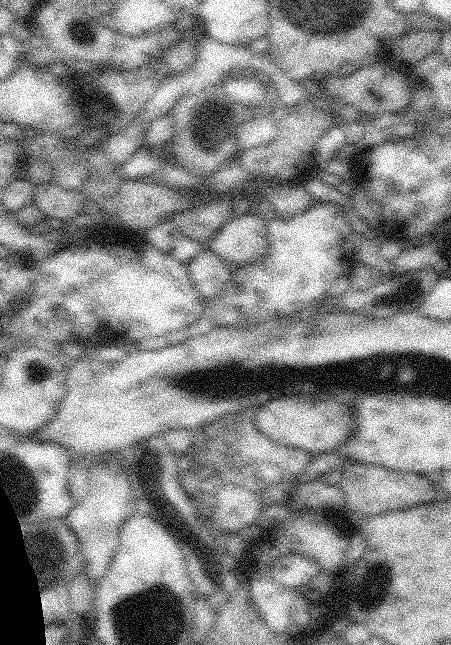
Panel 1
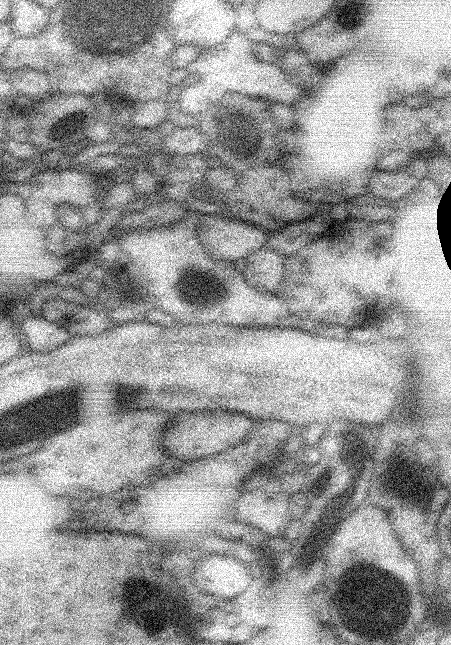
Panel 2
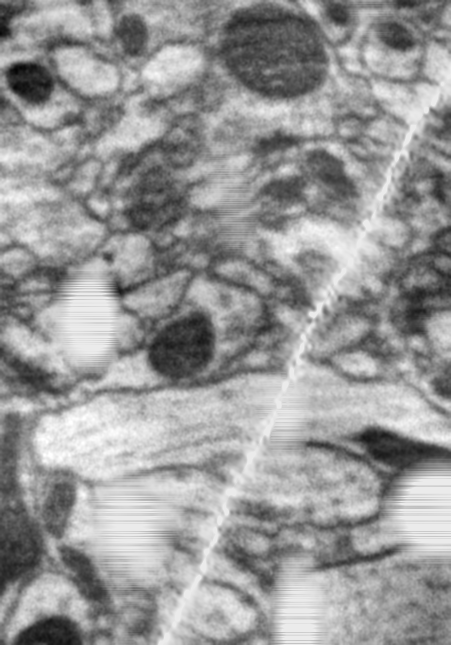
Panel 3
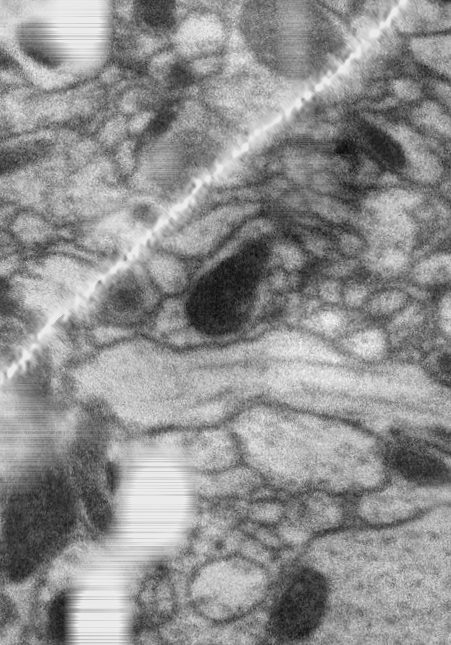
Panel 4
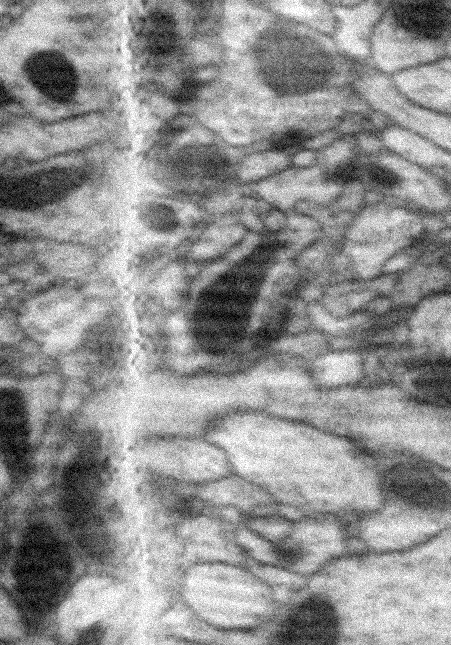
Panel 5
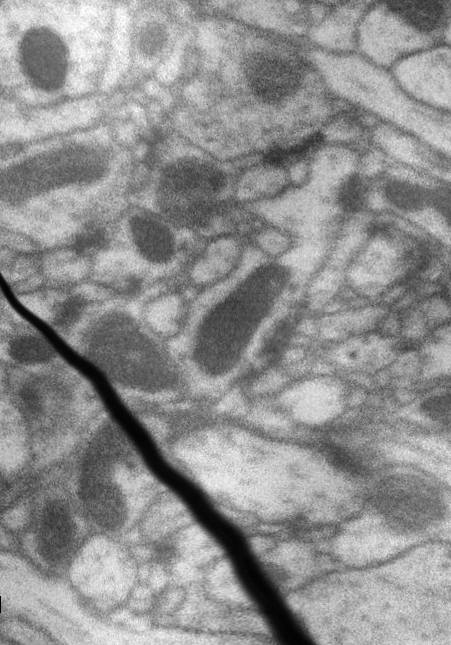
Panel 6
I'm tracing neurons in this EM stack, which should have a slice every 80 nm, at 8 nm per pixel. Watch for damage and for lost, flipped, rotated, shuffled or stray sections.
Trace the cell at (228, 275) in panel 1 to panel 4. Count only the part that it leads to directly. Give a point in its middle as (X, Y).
(172, 276)

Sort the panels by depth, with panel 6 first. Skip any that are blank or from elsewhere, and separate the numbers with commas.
6, 5, 4, 3, 2, 1

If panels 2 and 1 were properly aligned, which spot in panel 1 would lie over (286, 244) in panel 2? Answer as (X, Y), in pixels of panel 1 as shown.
(182, 248)

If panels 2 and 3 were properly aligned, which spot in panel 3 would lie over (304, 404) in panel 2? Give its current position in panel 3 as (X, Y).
(103, 466)

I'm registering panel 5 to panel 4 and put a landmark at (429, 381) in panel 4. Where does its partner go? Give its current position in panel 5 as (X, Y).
(413, 399)

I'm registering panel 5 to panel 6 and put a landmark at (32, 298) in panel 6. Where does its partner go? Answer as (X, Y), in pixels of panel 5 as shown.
(45, 296)

